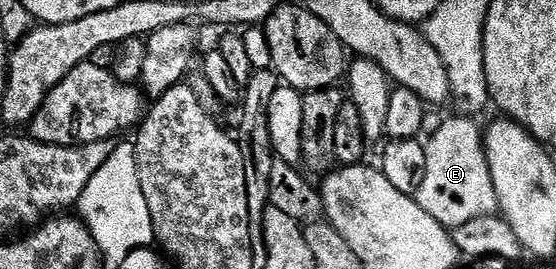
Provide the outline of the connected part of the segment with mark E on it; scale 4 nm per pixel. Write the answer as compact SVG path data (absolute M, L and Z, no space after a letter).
M456 114L450 118L442 119L439 130L424 141L425 153L427 154L427 178L423 178L423 186L419 193L419 203L423 210L432 212L436 220L444 223L445 227L452 230L458 224L471 222L475 218L484 216L496 216L499 209L497 207L497 194L495 192L495 182L491 176L491 166L485 153L485 138L482 125L477 125L476 119L465 114Z

